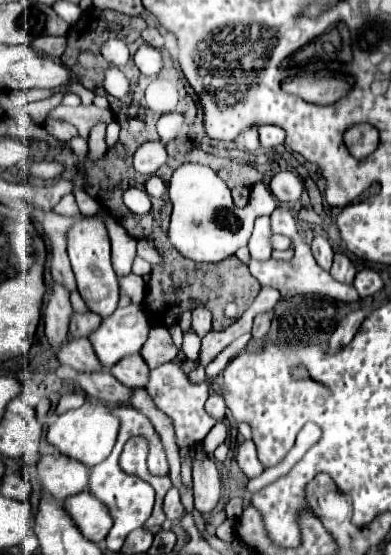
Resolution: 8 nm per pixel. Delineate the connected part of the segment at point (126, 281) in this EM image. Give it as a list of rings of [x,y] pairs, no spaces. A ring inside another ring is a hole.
[[[126,274],[126,276],[122,276],[120,278],[120,288],[122,288],[122,292],[130,298],[130,302],[132,304],[140,304],[142,302],[142,298],[144,298],[144,280],[140,278],[140,276],[136,276],[136,274]]]

